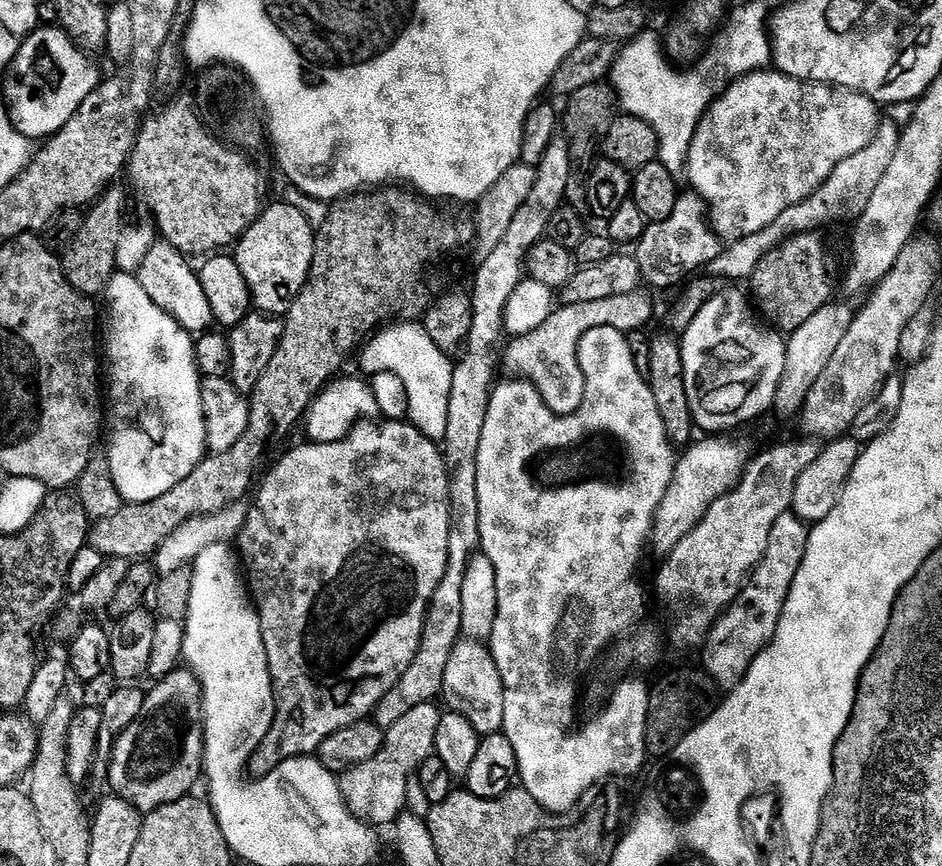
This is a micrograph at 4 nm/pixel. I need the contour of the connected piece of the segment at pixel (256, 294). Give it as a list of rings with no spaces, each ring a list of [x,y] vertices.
[[[287,202],[270,204],[240,237],[234,248],[234,259],[238,262],[238,270],[242,270],[242,278],[246,278],[253,305],[267,315],[280,318],[308,281],[314,262],[317,229],[294,205]]]

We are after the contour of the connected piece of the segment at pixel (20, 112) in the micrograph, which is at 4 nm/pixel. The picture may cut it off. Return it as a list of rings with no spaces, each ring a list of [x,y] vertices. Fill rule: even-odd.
[[[56,26],[56,36],[52,36],[52,53],[45,53],[49,61],[40,68],[34,68],[33,60],[28,60],[18,52],[10,68],[12,76],[11,89],[16,91],[16,118],[13,127],[24,137],[38,142],[55,135],[64,128],[65,123],[77,113],[86,98],[97,93],[102,82],[100,70],[95,62],[65,31]],[[28,89],[28,96],[24,91]],[[37,112],[41,112],[40,120],[36,120]]]

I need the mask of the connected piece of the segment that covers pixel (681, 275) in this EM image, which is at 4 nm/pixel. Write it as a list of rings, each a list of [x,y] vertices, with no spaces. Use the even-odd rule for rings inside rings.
[[[695,194],[681,195],[676,201],[674,210],[666,219],[649,223],[641,231],[635,245],[637,248],[636,252],[634,251],[634,259],[647,273],[647,283],[649,280],[660,288],[668,288],[679,280],[687,281],[693,274],[704,270],[708,262],[718,258],[722,251],[720,243],[721,237],[710,227],[704,201]]]

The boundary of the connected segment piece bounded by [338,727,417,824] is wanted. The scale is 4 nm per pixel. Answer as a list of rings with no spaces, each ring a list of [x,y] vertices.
[[[389,727],[385,731],[384,746],[377,756],[364,760],[361,764],[345,767],[341,771],[344,773],[339,773],[341,796],[349,813],[355,819],[376,824],[387,822],[388,824],[405,811],[404,803],[408,800],[408,779],[411,776],[413,779],[417,764],[408,754],[402,752],[402,742],[394,742],[394,740],[402,740],[402,738],[398,738],[398,734],[402,736],[402,732],[398,732],[398,730],[400,728]]]

